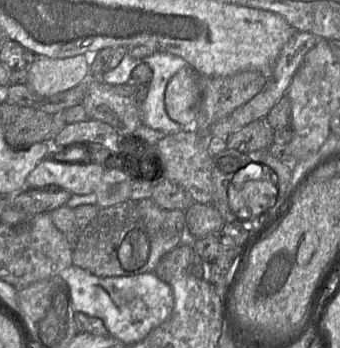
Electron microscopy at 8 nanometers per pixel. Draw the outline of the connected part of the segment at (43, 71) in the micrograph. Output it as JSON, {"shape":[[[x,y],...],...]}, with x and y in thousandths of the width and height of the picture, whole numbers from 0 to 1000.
{"shape":[[[262,158],[197,167],[112,167],[79,190],[79,244],[112,273],[147,279],[203,259],[259,227]]]}

